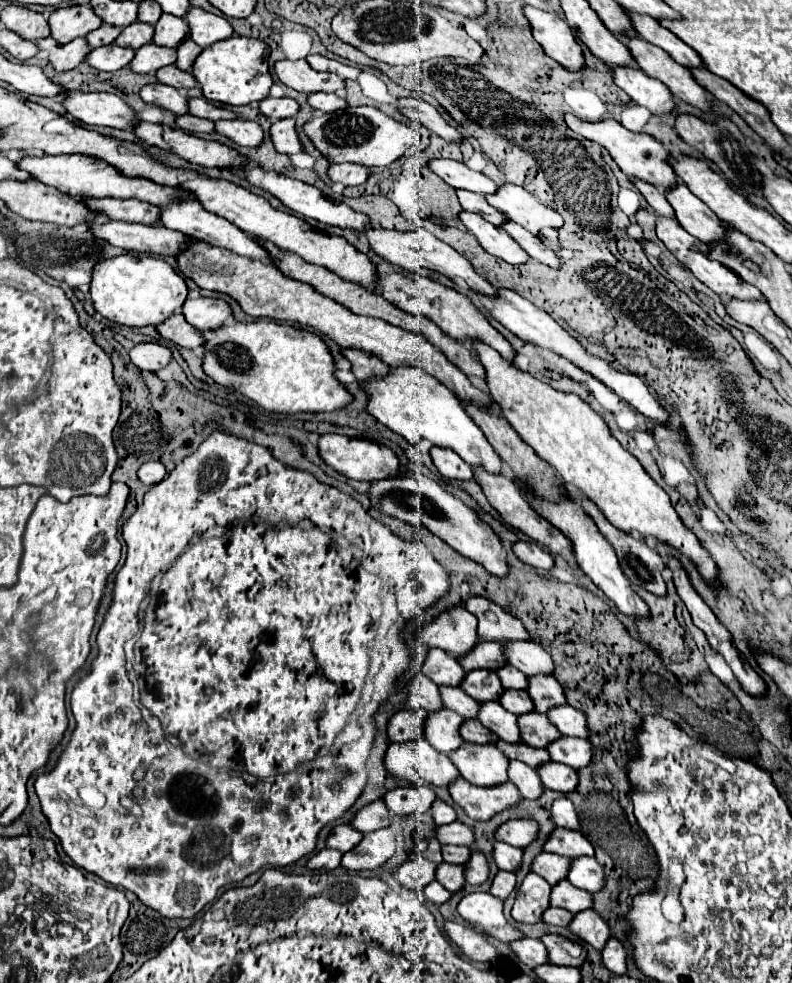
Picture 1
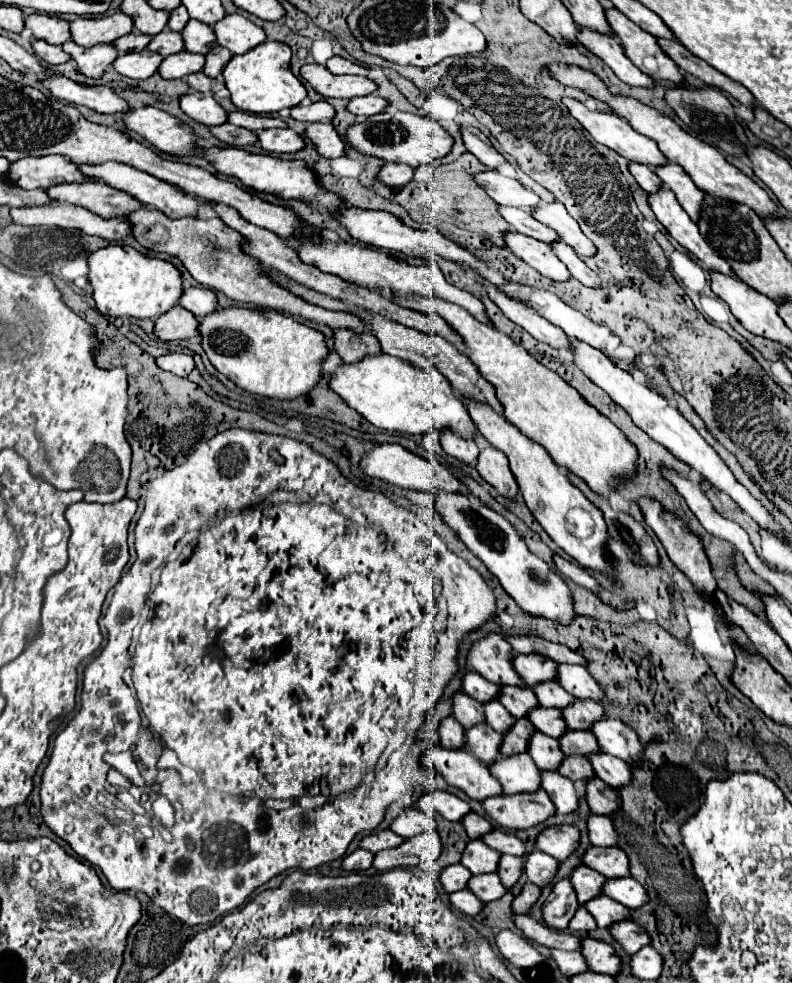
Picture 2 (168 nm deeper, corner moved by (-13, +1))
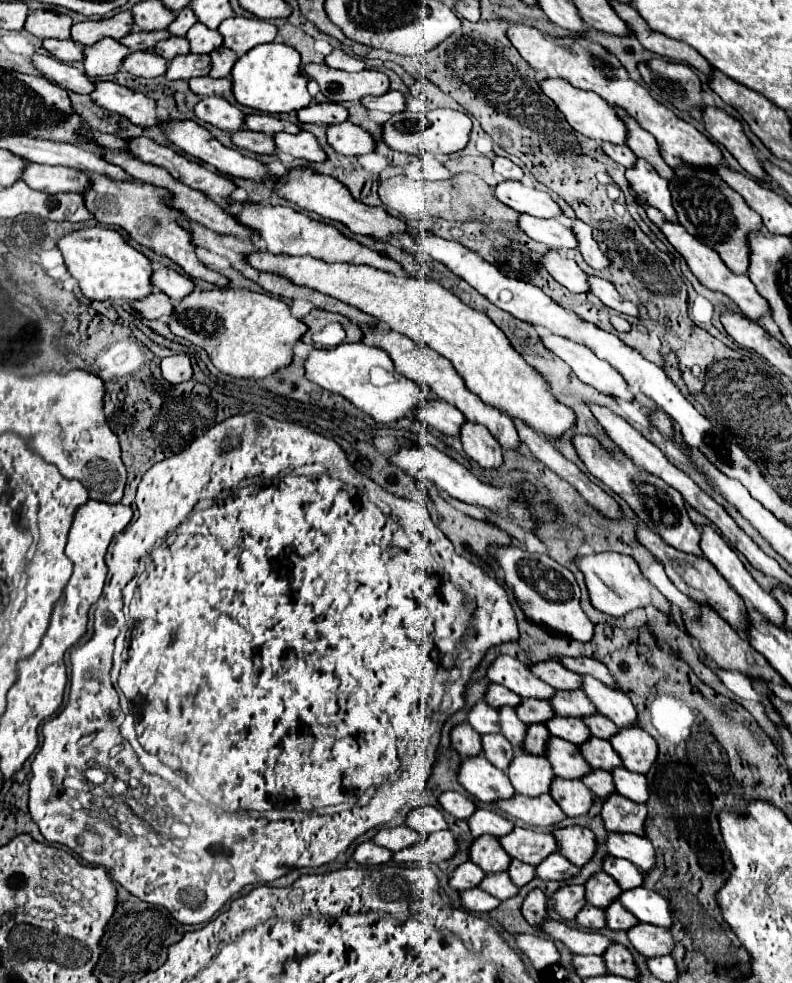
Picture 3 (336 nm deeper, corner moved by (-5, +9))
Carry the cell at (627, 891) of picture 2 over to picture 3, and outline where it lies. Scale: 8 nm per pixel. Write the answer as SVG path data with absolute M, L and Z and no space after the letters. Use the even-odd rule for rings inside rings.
M644 886L626 890L620 896L620 902L640 920L652 926L670 928L672 926L672 912L668 900Z

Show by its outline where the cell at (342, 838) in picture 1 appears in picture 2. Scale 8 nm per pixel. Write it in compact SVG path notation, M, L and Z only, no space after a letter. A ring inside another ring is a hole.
M382 830L382 832L372 832L368 836L364 836L360 840L360 848L368 850L368 852L378 852L378 850L386 850L386 848L394 848L398 844L402 844L404 838L396 836L392 830Z

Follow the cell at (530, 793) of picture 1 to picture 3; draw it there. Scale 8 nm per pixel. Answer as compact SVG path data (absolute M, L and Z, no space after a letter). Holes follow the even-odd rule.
M556 778L552 782L550 796L556 800L556 804L568 816L586 816L588 810L592 808L592 802L594 802L592 792L580 780Z

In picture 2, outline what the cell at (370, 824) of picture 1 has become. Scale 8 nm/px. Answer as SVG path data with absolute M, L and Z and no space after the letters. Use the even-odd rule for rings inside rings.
M406 808L398 818L392 820L390 828L394 830L394 834L400 834L402 838L410 838L410 836L416 836L424 830L434 830L436 822L434 822L432 816L428 816L420 810Z

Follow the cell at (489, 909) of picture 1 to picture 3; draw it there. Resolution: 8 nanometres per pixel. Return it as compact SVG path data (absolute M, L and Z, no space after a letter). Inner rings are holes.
M556 920L544 922L542 932L546 932L554 940L560 940L562 944L566 944L574 954L584 954L584 956L588 956L588 954L602 956L604 950L608 950L608 946L612 944L612 940L604 934L570 928L570 926L556 922Z

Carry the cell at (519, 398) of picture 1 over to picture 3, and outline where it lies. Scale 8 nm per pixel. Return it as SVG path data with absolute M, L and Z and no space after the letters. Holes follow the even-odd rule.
M268 250L252 252L246 260L260 272L278 274L296 286L306 286L338 298L376 318L382 326L388 324L388 328L412 338L414 342L430 346L452 362L460 378L464 378L468 390L474 390L474 394L486 404L502 410L510 418L526 422L544 436L560 438L562 432L572 428L576 422L574 412L552 398L544 378L524 362L504 332L498 330L486 314L462 304L460 298L428 276L412 278L406 274L390 274L364 264L330 264L312 256L286 256L272 254Z

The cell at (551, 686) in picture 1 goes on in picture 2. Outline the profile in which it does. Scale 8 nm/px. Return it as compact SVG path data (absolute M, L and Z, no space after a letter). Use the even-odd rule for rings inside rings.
M574 698L572 704L562 708L562 716L570 730L590 730L590 724L594 720L604 718L604 710L598 702Z

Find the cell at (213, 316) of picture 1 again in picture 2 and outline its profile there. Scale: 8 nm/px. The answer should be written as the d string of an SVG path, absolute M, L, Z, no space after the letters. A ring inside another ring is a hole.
M202 286L186 288L182 298L180 298L180 304L186 310L190 310L196 318L204 318L206 314L212 314L218 308L216 292L210 290L210 288L202 288Z

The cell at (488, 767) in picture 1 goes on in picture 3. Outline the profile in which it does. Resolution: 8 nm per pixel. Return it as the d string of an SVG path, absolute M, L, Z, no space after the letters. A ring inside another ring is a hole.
M522 752L512 760L508 778L518 794L540 796L550 792L552 778L556 778L556 774L552 766L548 766L548 758Z

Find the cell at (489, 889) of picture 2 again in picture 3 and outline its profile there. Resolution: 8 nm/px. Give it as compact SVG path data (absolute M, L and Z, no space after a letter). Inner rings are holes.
M506 872L488 874L484 878L484 882L480 884L480 890L496 896L498 900L508 900L508 898L512 898L512 896L518 894L518 886L514 886L514 882L508 878Z

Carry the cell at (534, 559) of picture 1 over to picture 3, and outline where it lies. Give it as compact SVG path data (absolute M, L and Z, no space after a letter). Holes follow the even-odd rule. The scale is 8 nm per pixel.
M602 552L602 554L582 556L582 558L576 560L576 564L580 566L580 570L586 576L586 586L588 586L588 592L590 592L590 600L592 600L592 606L596 610L600 610L604 614L610 614L610 616L624 616L626 612L630 612L634 608L644 608L644 606L652 604L662 614L670 616L668 600L644 578L638 564L630 556L616 554L616 552Z

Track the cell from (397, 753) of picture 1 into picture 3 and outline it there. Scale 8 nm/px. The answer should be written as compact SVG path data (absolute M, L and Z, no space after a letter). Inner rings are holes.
M482 754L462 760L458 780L472 796L476 796L484 804L508 800L516 794L516 790L508 782L508 776L492 766Z

